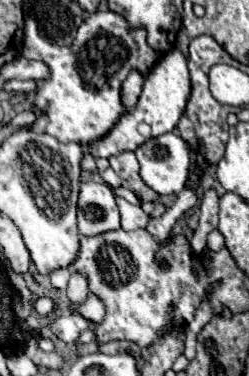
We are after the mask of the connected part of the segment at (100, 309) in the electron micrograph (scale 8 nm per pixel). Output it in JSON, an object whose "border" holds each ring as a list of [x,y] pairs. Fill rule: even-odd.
{"border":[[[89,294],[89,298],[87,298],[87,302],[83,304],[83,306],[73,306],[81,316],[85,316],[87,320],[91,320],[91,322],[95,322],[95,324],[101,324],[101,320],[103,320],[103,316],[105,316],[105,306],[101,304],[101,300],[97,298],[97,296],[93,296],[93,294]]]}

